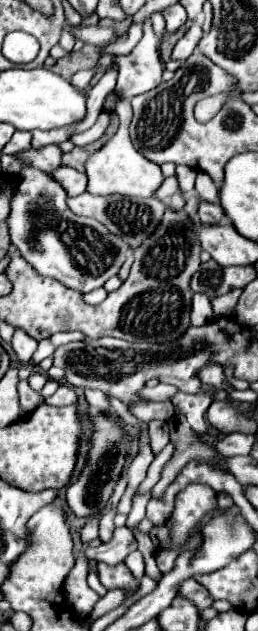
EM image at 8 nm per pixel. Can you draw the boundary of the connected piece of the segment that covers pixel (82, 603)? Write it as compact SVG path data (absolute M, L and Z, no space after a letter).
M84 553L78 555L74 569L70 571L68 579L64 581L64 593L66 593L66 601L72 605L74 611L78 613L90 613L92 607L96 605L96 601L100 599L98 593L94 593L88 583L86 583L86 575L88 575L88 565L86 565L86 557Z

